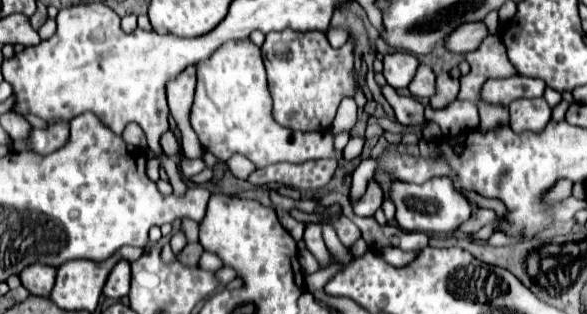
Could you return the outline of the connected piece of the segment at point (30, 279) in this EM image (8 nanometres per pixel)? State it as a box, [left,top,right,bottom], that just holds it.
[19,263,55,297]

